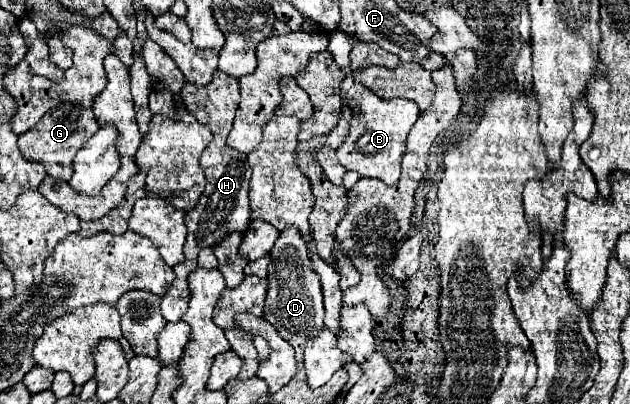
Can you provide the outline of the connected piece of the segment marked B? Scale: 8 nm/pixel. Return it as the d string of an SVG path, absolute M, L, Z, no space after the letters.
M352 71L346 73L340 87L342 101L352 109L352 121L346 141L336 149L338 161L362 177L382 179L386 185L396 185L400 179L400 159L406 151L406 135L416 123L420 109L410 99L380 99L362 83L356 83Z

